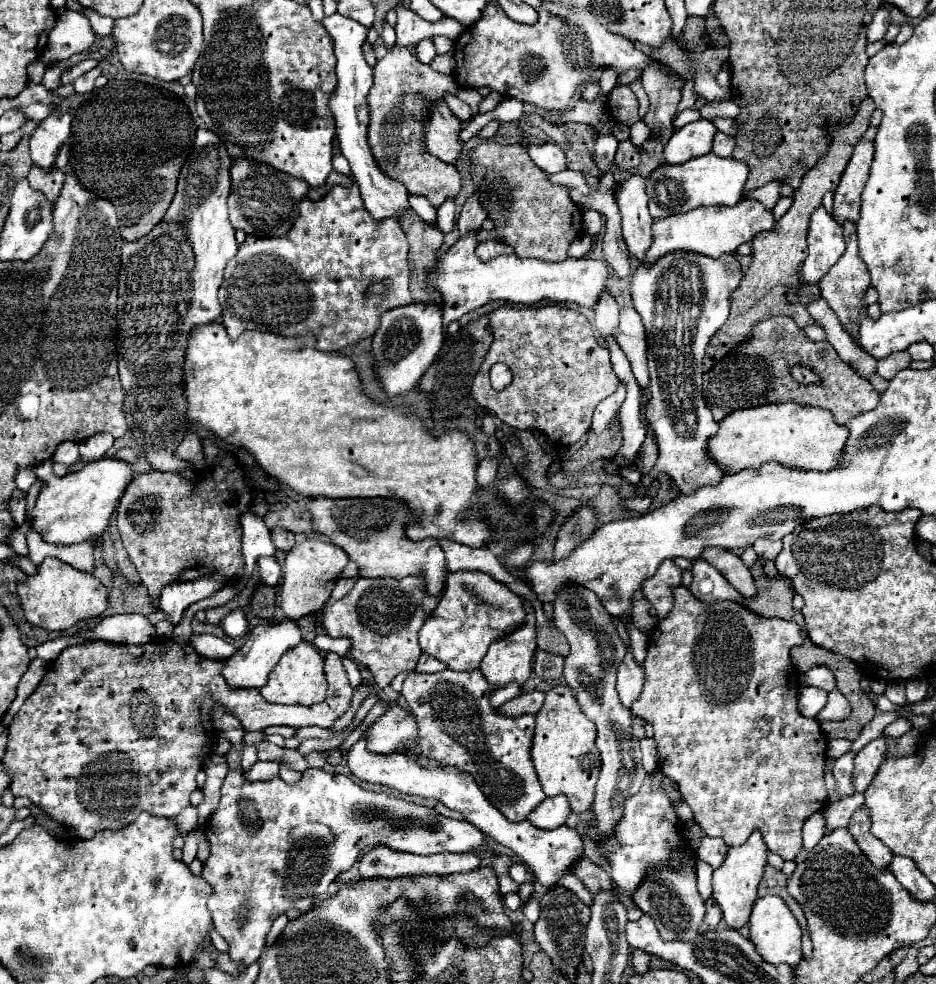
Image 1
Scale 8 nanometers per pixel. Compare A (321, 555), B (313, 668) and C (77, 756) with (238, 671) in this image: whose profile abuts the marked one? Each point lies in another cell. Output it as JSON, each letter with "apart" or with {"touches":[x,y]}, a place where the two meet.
{"A":{"touches":[291,618]},"B":{"touches":[277,663]},"C":{"touches":[229,684]}}

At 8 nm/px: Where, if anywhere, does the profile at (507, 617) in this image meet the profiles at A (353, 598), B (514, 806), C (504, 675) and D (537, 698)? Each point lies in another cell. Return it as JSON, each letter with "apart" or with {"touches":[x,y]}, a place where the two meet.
{"A":{"touches":[422,623]},"B":{"touches":[462,670]},"C":{"touches":[503,636]},"D":"apart"}

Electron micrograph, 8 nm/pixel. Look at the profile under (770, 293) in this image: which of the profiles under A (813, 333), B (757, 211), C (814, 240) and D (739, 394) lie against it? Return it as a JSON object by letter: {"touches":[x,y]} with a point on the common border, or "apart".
{"A":{"touches":[807,323]},"B":{"touches":[764,230]},"C":{"touches":[807,234]},"D":{"touches":[750,333]}}

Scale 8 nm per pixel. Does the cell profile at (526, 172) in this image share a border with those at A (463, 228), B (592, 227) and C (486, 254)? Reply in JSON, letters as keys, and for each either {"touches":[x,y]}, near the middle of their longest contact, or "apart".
{"A":{"touches":[481,204]},"B":{"touches":[582,221]},"C":{"touches":[507,244]}}

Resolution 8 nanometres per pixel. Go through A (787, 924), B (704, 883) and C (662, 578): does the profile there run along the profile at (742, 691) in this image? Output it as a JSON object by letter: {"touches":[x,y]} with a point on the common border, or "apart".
{"A":"apart","B":{"touches":[706,862]},"C":{"touches":[672,601]}}

